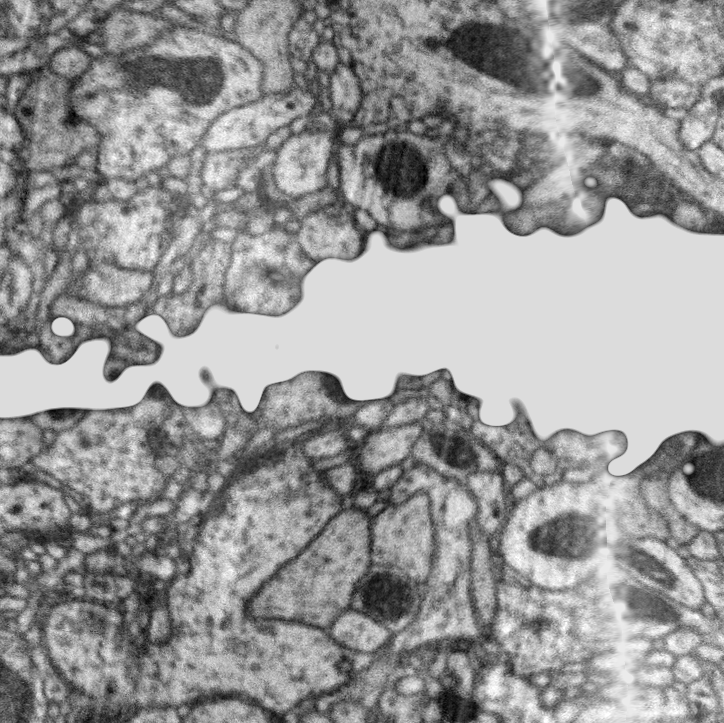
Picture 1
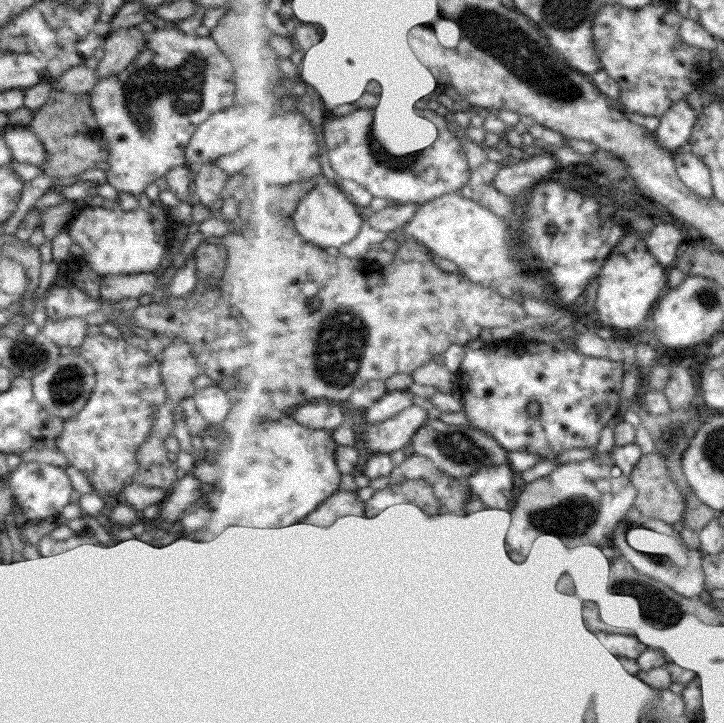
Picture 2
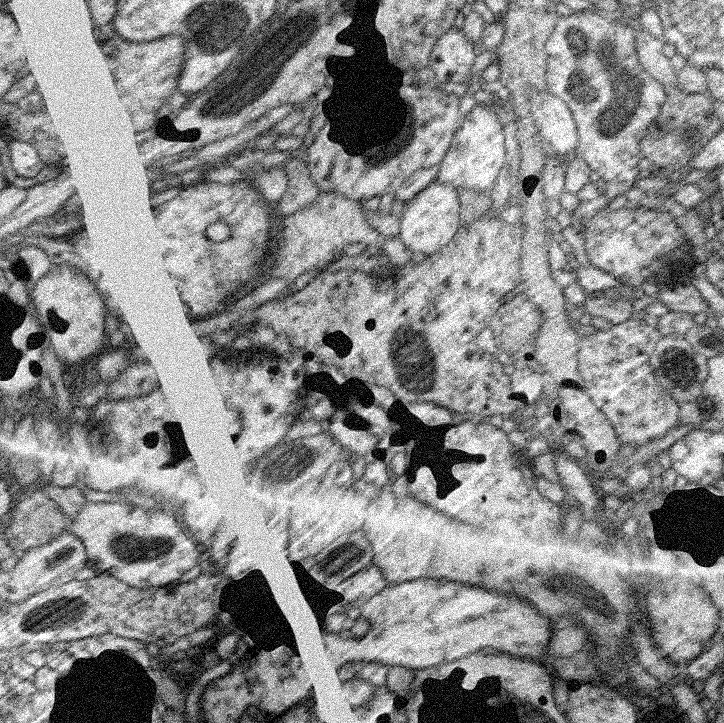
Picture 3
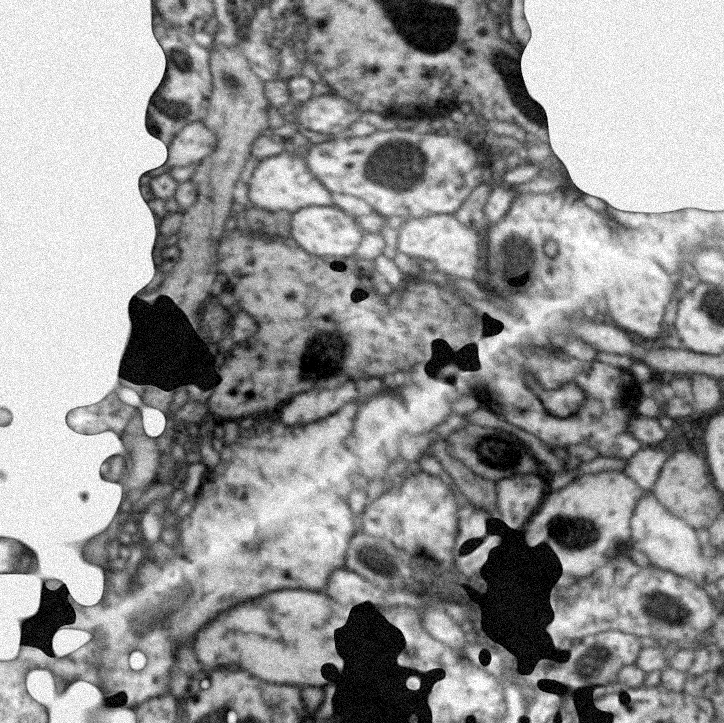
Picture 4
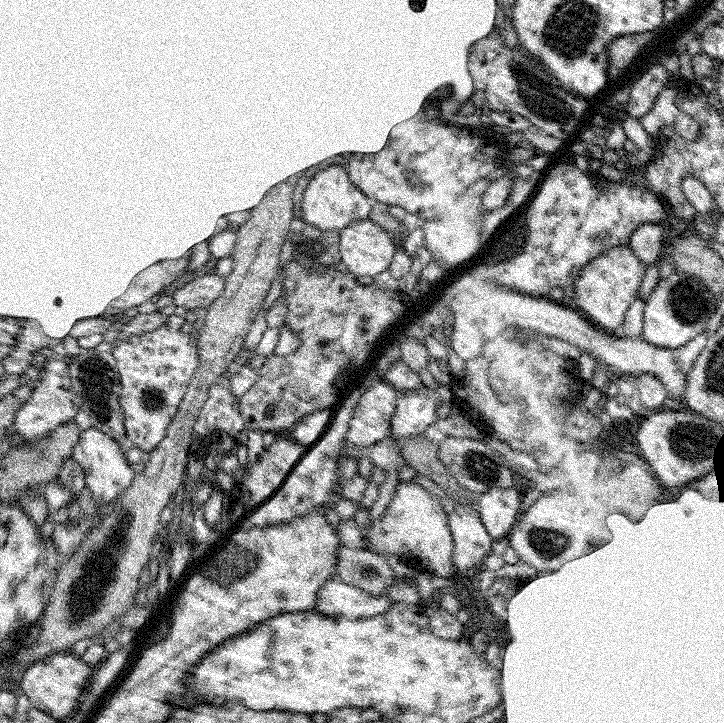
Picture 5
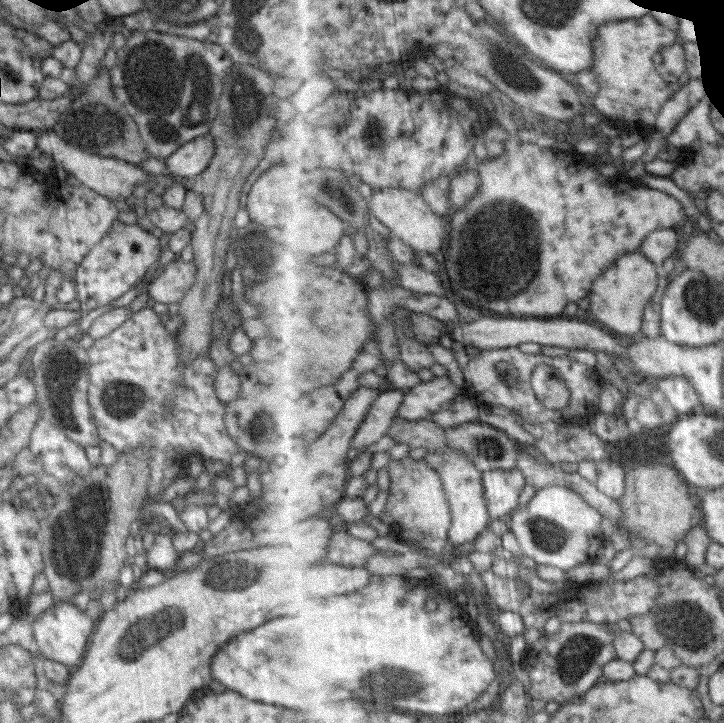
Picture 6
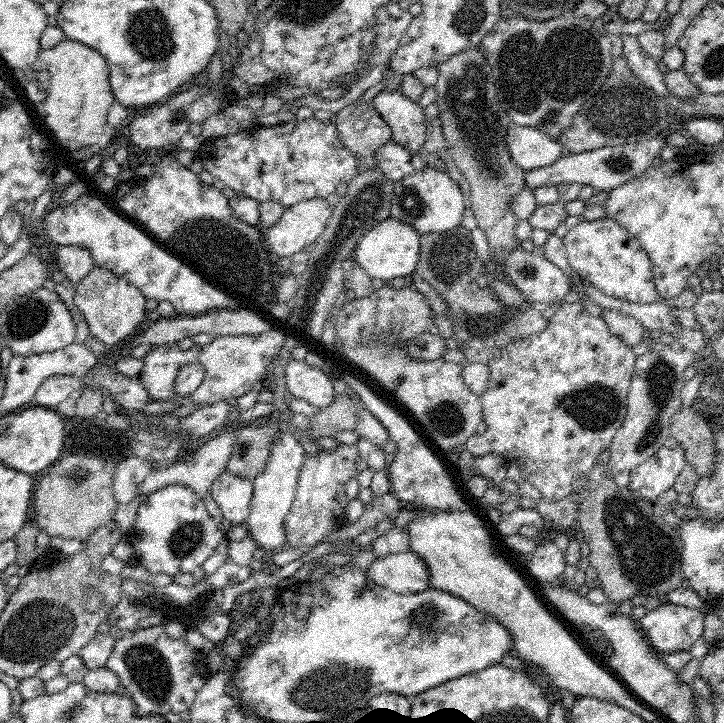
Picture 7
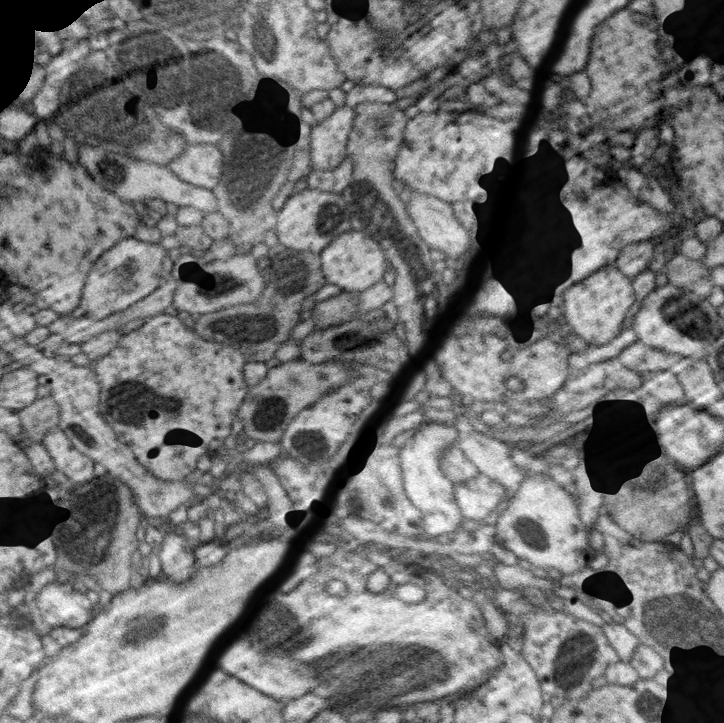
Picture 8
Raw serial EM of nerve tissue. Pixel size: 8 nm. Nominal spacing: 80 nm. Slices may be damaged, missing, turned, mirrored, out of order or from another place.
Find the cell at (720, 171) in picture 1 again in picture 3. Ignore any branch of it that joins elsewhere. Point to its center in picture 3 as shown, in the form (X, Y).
(3, 203)

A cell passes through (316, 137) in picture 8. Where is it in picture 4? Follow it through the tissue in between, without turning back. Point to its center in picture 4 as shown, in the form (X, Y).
(327, 114)

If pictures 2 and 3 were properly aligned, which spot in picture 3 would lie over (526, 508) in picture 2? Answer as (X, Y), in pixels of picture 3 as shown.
(174, 535)

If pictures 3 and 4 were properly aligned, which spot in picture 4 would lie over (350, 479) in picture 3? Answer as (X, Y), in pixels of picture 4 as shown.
(413, 470)

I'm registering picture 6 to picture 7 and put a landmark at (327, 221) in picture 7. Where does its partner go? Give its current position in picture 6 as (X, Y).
(372, 204)

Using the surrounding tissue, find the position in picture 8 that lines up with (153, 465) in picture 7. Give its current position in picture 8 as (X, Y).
(561, 466)

